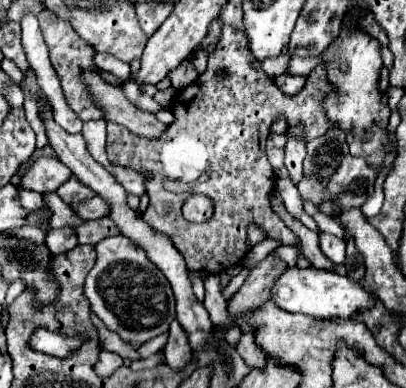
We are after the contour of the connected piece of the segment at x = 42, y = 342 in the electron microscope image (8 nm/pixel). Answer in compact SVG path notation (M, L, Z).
M36 327L34 333L30 335L30 347L34 351L46 353L46 355L54 355L54 357L70 357L74 351L80 349L80 345L84 345L88 341L88 335L62 335L56 331L50 331L46 327Z

